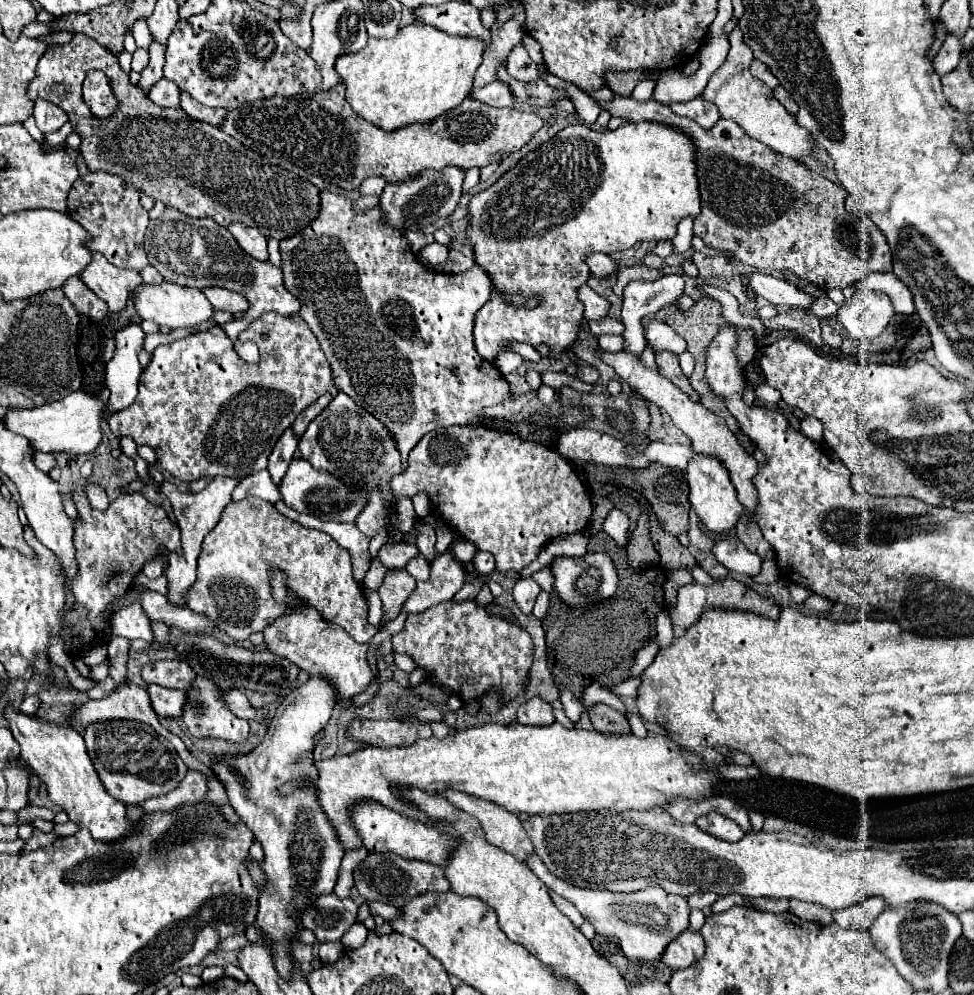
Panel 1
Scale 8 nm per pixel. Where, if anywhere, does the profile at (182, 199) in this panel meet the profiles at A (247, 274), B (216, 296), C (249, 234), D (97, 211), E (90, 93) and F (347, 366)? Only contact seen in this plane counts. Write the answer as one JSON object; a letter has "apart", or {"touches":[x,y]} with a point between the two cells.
{"A":{"touches":[196,217]},"B":"apart","C":{"touches":[249,226]},"D":{"touches":[119,176]},"E":{"touches":[112,91]},"F":{"touches":[310,222]}}

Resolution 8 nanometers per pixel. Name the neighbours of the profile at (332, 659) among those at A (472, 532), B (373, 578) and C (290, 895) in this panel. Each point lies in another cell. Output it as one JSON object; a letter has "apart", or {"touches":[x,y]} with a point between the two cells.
{"A":"apart","B":"apart","C":{"touches":[330,683]}}

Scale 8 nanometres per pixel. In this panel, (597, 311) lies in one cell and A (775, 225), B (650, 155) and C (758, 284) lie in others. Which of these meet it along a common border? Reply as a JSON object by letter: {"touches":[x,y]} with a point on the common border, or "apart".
{"A":"apart","B":{"touches":[580,300]},"C":"apart"}

